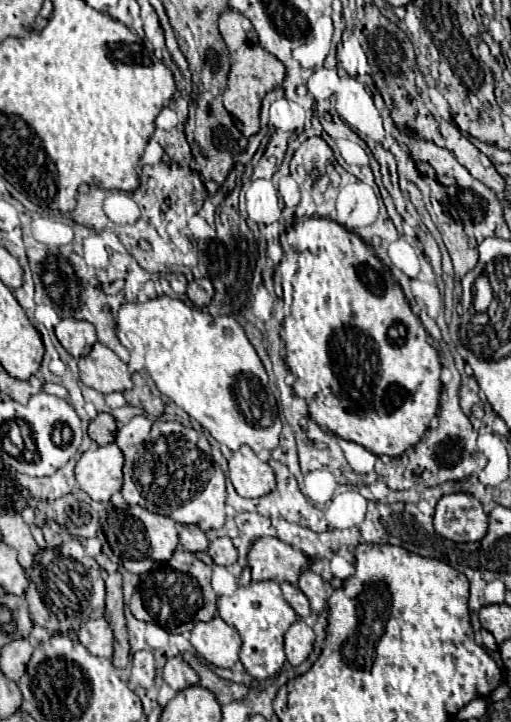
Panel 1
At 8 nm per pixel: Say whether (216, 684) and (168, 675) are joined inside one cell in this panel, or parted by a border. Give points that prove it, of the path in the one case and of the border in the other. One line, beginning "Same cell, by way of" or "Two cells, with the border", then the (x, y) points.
Two cells, with the border (182, 656), (182, 658), (197, 672), (197, 675), (199, 675), (200, 684)

